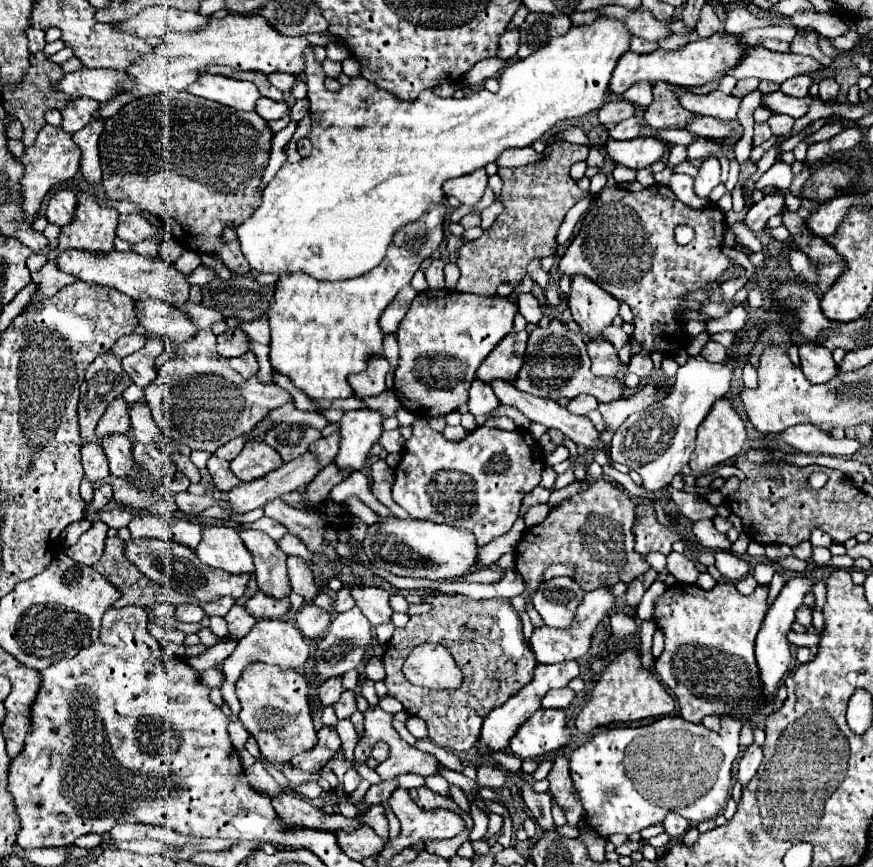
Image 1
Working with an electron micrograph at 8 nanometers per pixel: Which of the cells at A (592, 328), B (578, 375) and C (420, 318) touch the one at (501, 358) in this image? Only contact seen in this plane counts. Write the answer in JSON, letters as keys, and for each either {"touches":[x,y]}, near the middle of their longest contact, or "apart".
{"A":"apart","B":{"touches":[522,358]},"C":{"touches":[491,351]}}

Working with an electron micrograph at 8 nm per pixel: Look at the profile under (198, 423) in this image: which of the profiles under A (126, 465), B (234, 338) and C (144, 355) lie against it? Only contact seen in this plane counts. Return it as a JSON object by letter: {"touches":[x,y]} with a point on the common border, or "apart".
{"A":"apart","B":{"touches":[223,355]},"C":{"touches":[152,380]}}

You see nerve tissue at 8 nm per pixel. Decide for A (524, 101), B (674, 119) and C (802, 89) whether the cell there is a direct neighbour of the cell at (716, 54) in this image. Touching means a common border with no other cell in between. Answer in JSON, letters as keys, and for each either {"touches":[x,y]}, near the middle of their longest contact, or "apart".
{"A":{"touches":[613,69]},"B":{"touches":[667,82]},"C":"apart"}

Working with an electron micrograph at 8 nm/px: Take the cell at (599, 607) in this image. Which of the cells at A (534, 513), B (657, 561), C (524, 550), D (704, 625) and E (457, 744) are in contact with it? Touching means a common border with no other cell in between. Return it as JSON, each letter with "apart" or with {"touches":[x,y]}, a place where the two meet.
{"A":"apart","B":"apart","C":{"touches":[598,587]},"D":"apart","E":{"touches":[533,653]}}

